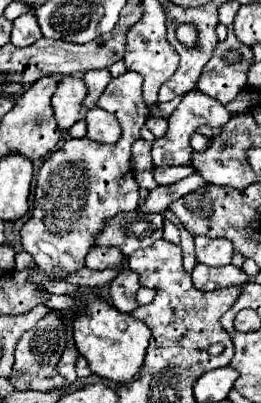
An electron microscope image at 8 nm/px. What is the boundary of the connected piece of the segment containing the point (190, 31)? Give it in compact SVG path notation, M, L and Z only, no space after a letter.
M182 23L176 31L177 38L185 46L189 48L195 47L195 42L197 42L197 31L195 27L190 23Z

